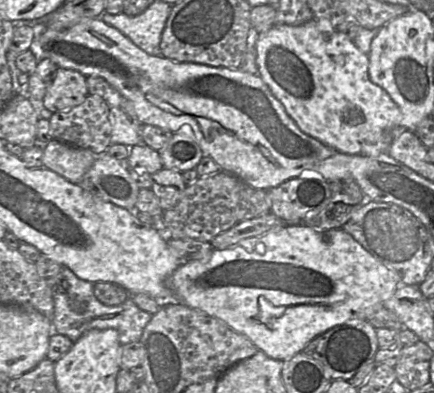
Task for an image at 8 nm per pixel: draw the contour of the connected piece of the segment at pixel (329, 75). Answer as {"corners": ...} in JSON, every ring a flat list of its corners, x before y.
{"corners":[[313,19,298,26,275,24,269,30,254,37,254,46,257,52,258,75,263,79,272,94,282,103,287,114,294,120,297,126,307,135,317,139,322,144,344,154,363,155,376,157,387,154,389,147,397,136,397,130,401,127,401,113,399,107,391,99,388,93,369,78,369,56,355,46,345,34,338,32,326,19]]}

